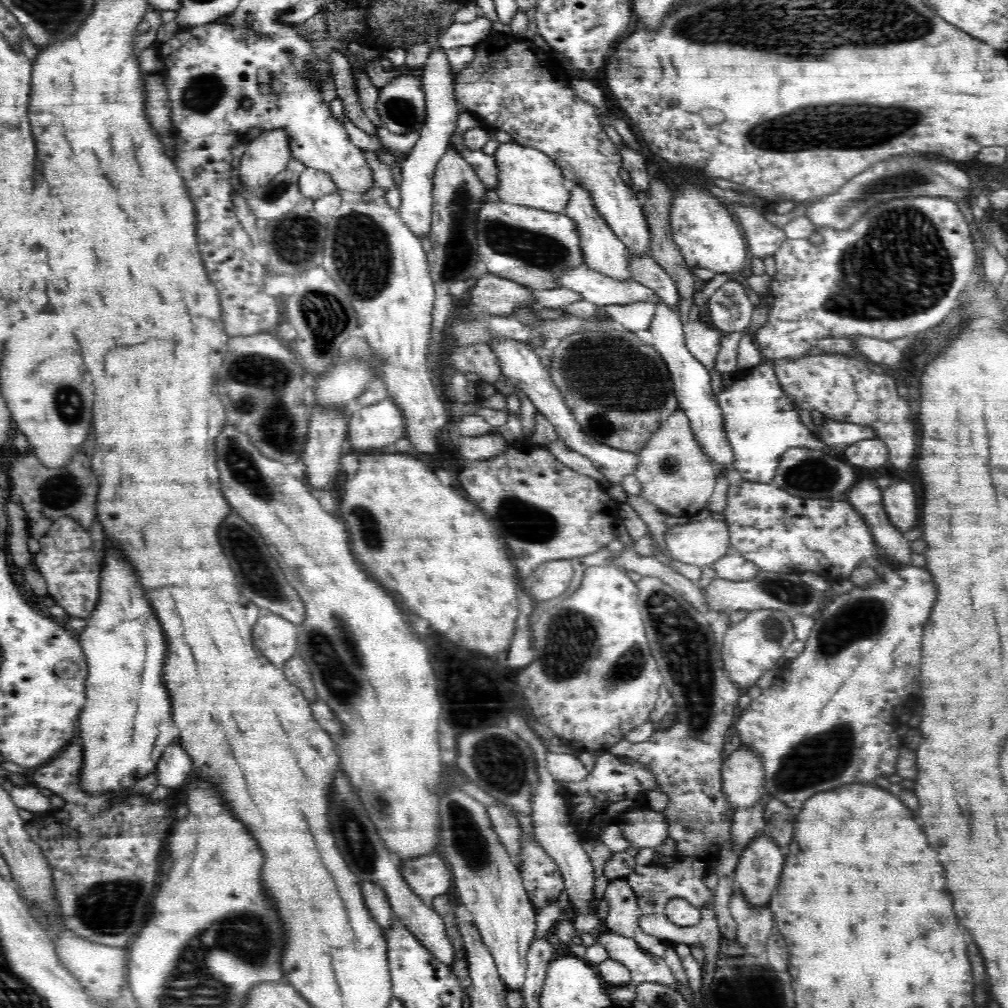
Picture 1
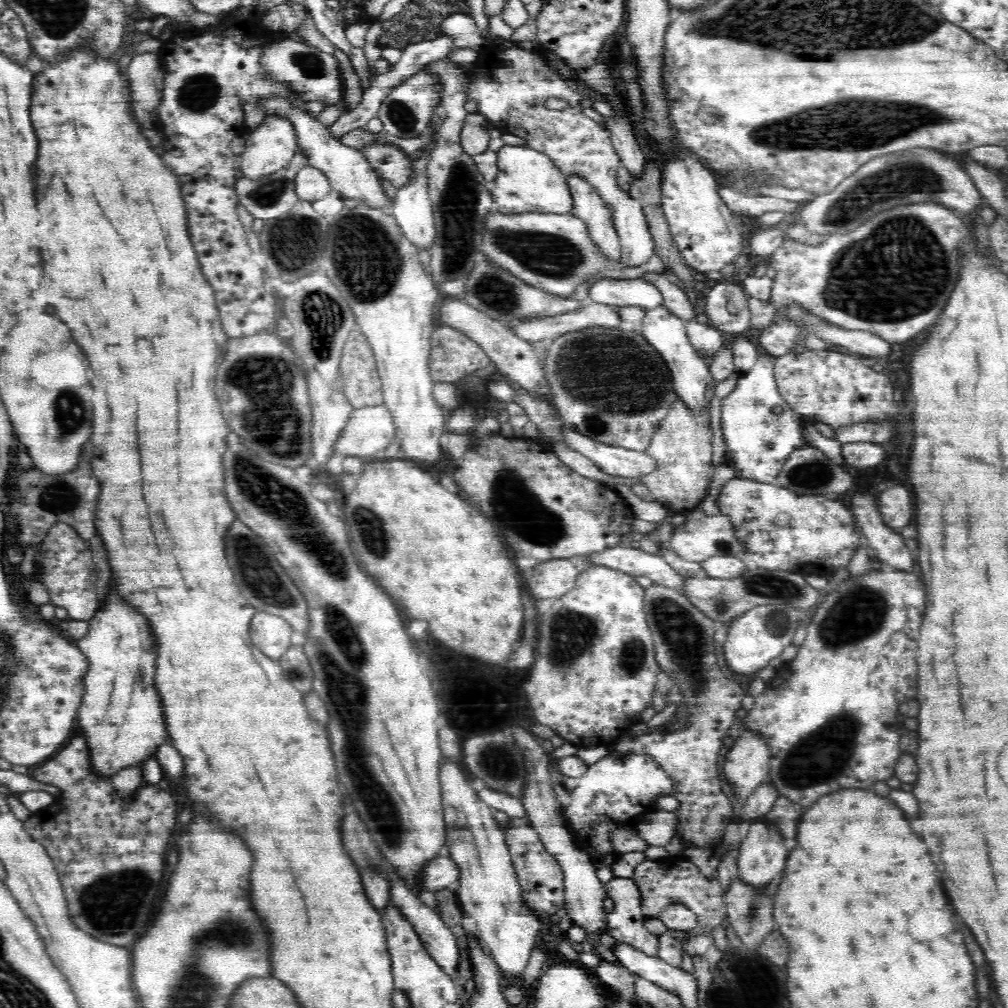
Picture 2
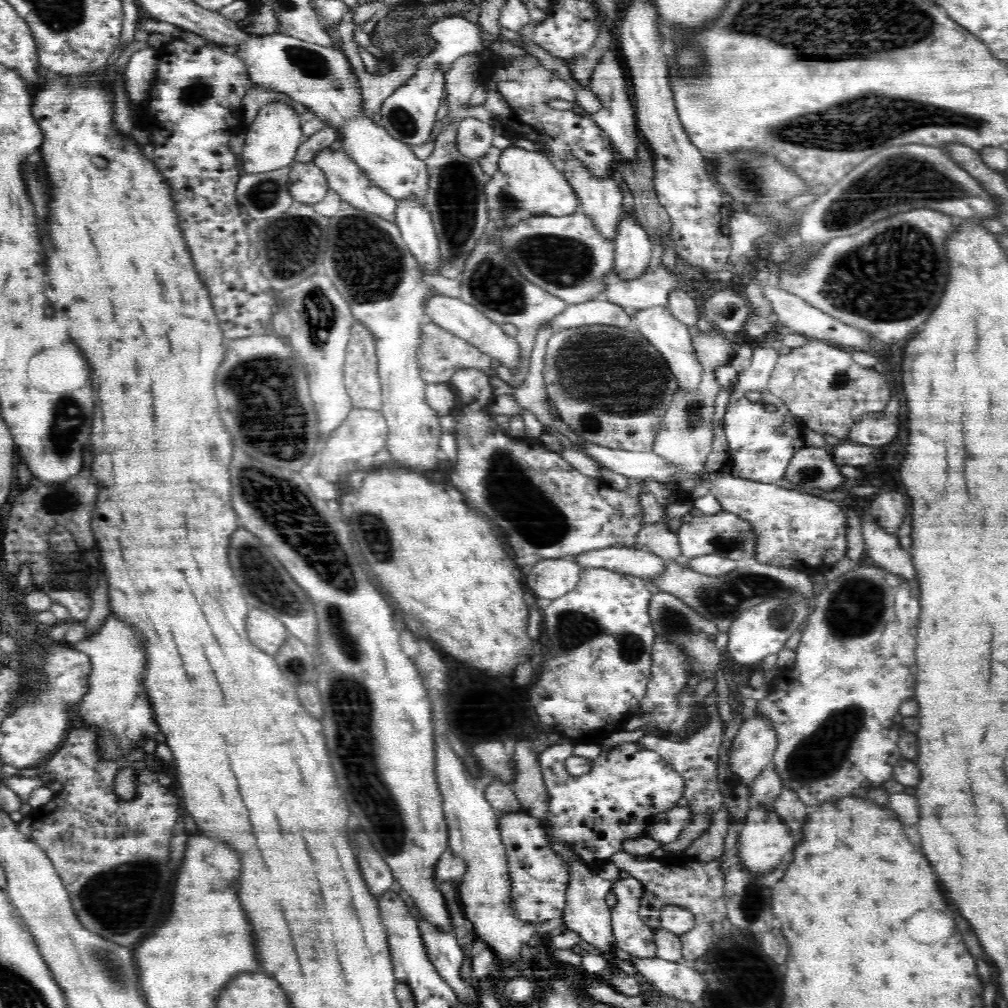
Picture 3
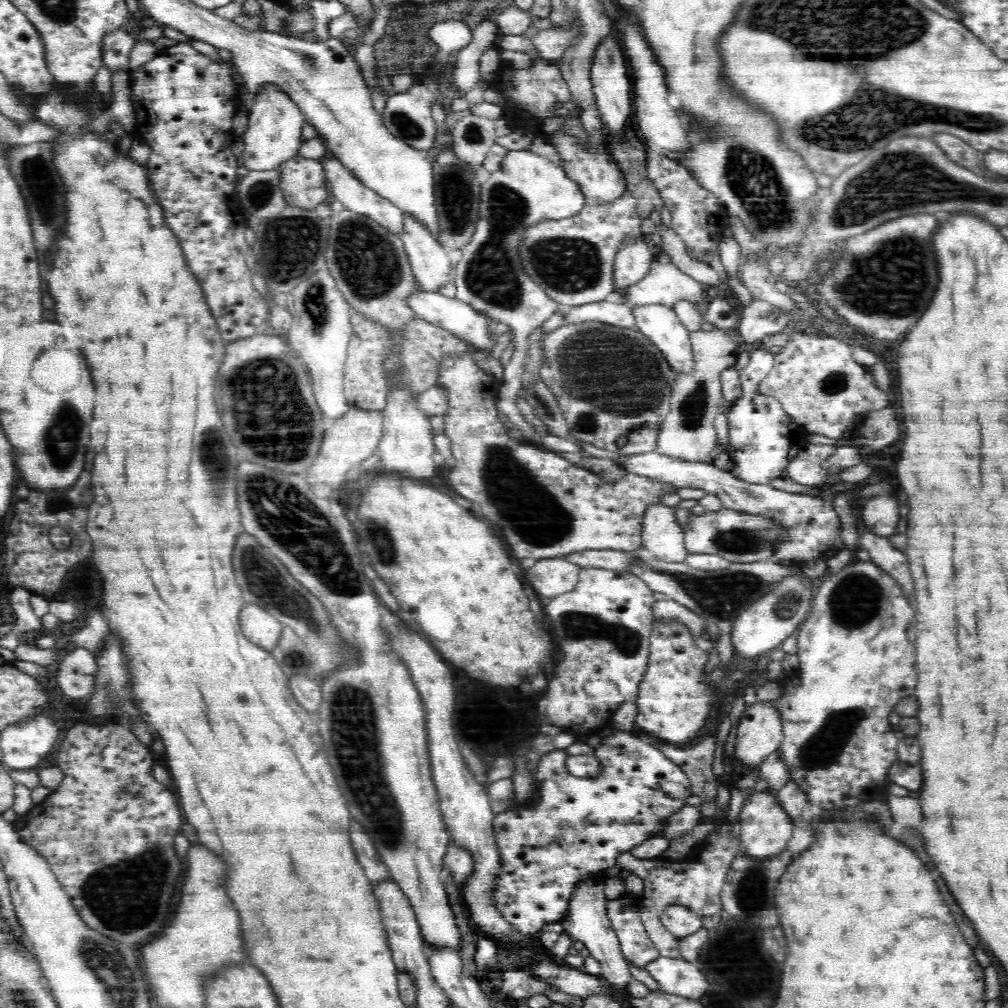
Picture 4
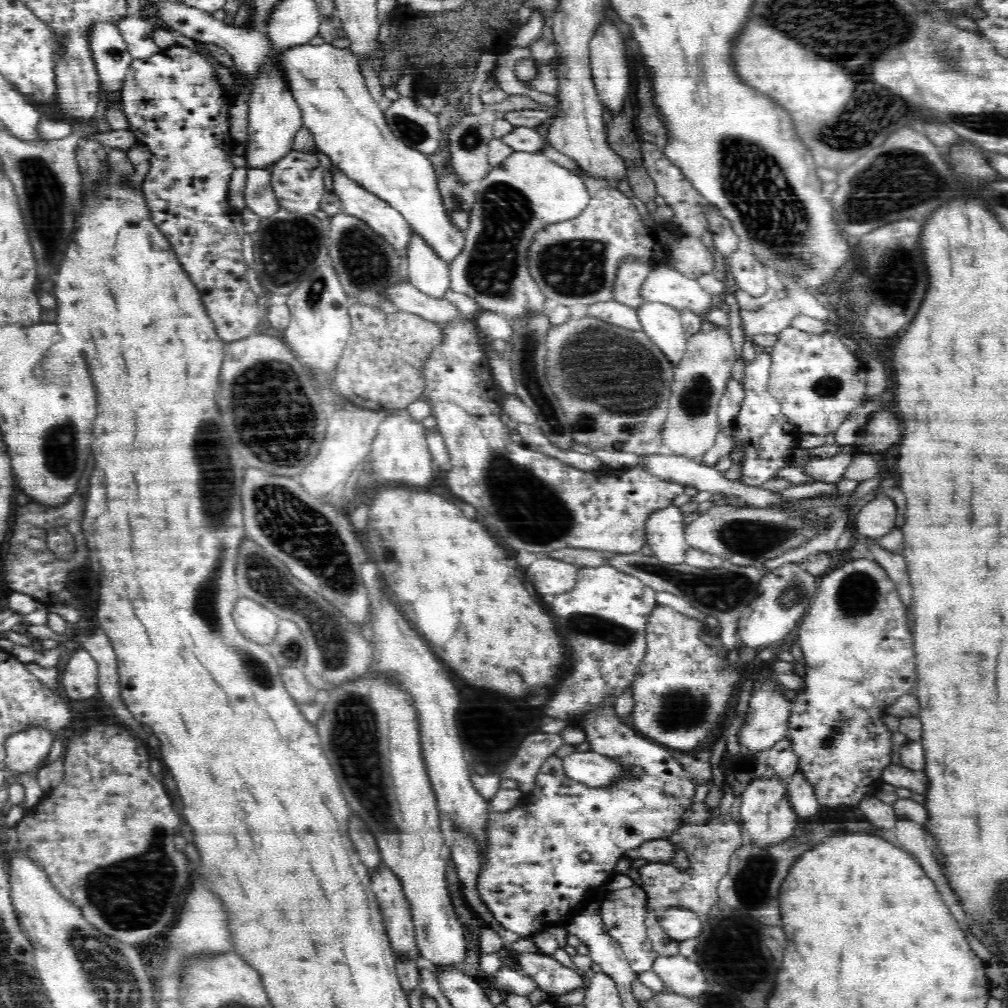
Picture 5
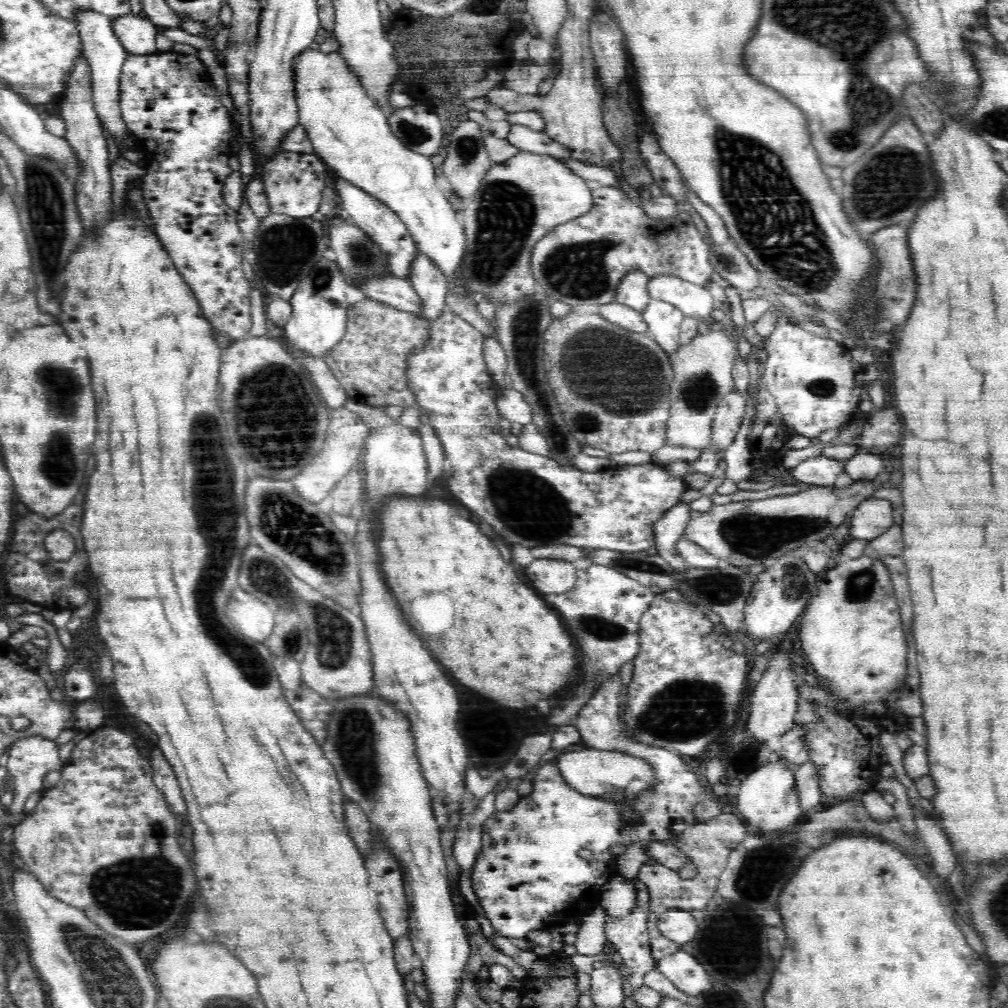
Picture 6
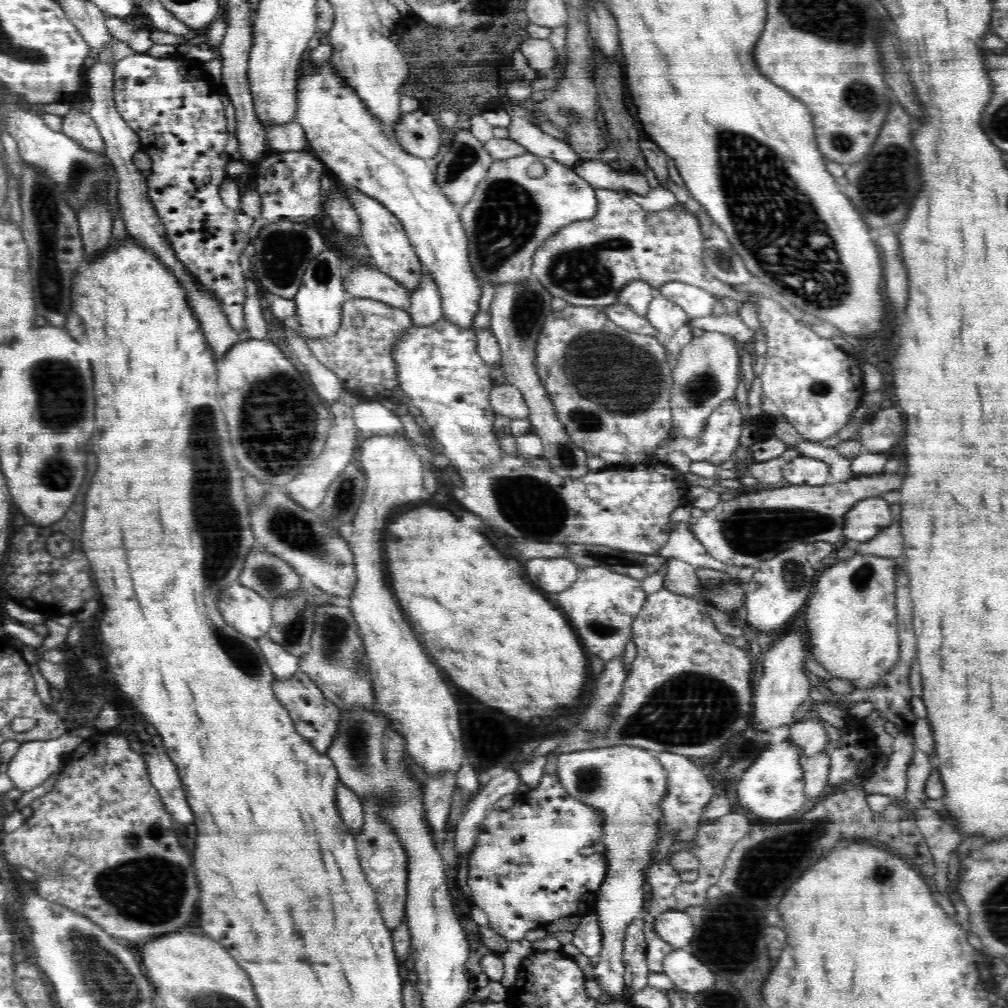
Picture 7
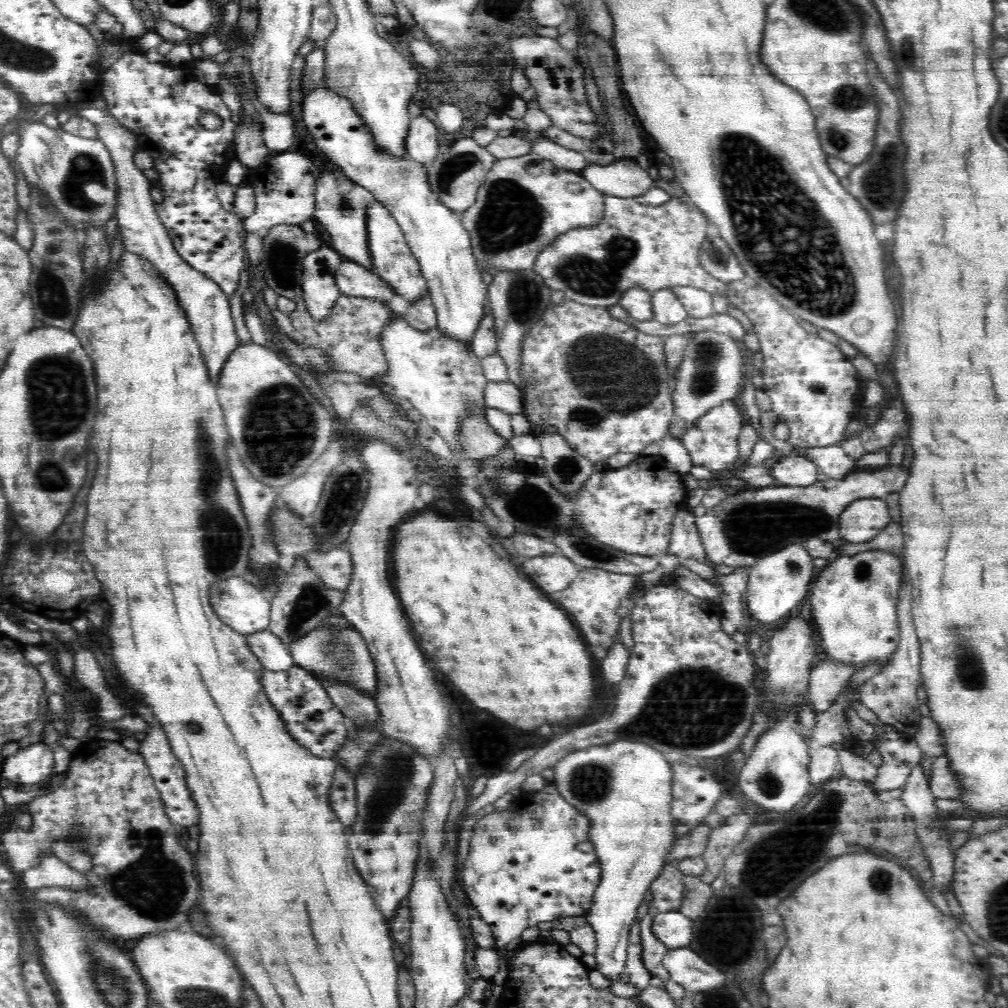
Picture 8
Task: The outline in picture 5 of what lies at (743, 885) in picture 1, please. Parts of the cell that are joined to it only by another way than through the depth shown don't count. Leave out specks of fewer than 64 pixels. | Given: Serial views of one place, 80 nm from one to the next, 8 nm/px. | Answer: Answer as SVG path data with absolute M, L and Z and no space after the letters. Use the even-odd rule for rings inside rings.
M760 778L752 782L744 794L739 795L740 823L746 831L748 842L756 845L773 845L786 842L792 830L800 824L796 811L793 810L792 801L788 797L788 784L780 782L780 778Z

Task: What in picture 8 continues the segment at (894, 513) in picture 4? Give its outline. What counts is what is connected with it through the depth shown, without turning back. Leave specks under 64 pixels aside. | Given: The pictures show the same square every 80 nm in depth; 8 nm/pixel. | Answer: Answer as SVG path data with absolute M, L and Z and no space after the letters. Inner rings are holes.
M864 498L852 502L842 512L839 530L848 543L860 544L878 537L891 523L888 506L883 499Z

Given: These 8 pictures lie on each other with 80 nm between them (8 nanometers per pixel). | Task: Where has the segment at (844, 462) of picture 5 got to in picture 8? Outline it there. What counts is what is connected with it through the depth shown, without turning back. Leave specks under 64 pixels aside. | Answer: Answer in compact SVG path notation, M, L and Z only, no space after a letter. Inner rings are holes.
M801 456L782 457L772 466L774 480L780 485L812 486L823 478L818 466Z

